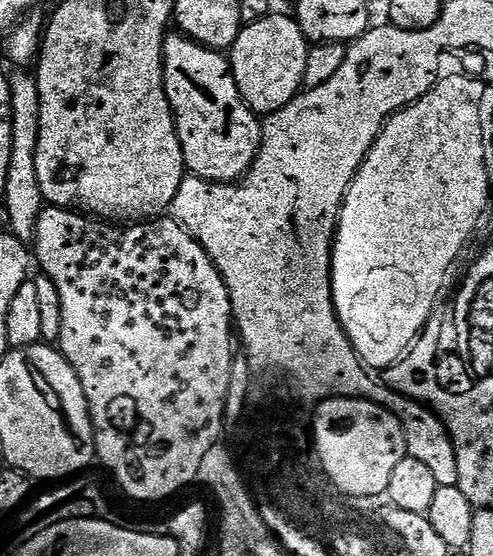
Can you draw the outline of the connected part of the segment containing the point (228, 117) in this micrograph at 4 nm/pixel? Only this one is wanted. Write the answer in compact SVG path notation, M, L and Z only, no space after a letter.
M232 84L232 104L173 104L176 129L186 138L187 171L212 184L233 183L252 167L260 150L263 125Z

